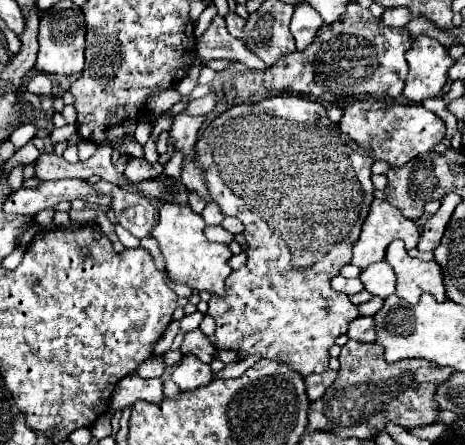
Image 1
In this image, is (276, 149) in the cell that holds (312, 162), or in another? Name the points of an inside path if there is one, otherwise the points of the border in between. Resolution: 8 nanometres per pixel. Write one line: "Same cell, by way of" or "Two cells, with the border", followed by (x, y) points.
Same cell, by way of (295, 158)

